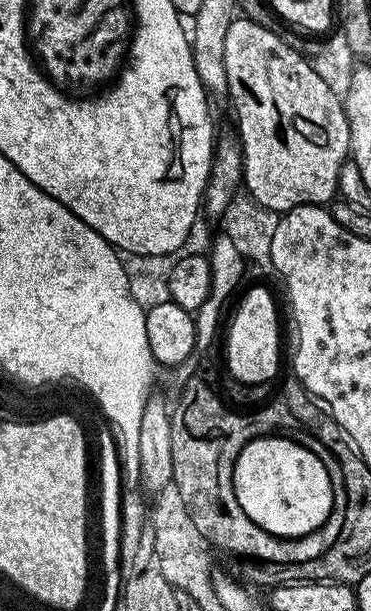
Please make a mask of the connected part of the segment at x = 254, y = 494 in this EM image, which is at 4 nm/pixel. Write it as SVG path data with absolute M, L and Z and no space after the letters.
M269 435L267 437L256 437L253 441L246 443L245 449L236 457L233 465L233 487L237 493L238 503L241 504L242 511L249 516L258 527L264 528L270 535L281 538L295 538L305 536L307 533L314 532L319 529L324 521L331 513L332 509L332 491L330 483L330 475L326 471L326 467L318 457L310 452L299 440L291 441L288 435Z

